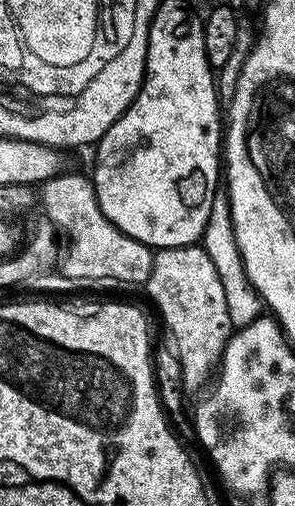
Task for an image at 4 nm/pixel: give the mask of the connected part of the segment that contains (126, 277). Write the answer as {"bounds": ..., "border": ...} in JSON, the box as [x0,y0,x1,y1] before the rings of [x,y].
{"bounds":[38,172,154,284],"border":[[[61,172],[56,178],[43,183],[38,190],[38,202],[48,213],[47,221],[61,235],[68,234],[66,257],[62,262],[62,273],[67,278],[113,278],[116,282],[138,282],[144,284],[151,274],[154,250],[142,244],[126,232],[122,232],[102,212],[96,199],[93,179],[84,174]]]}

